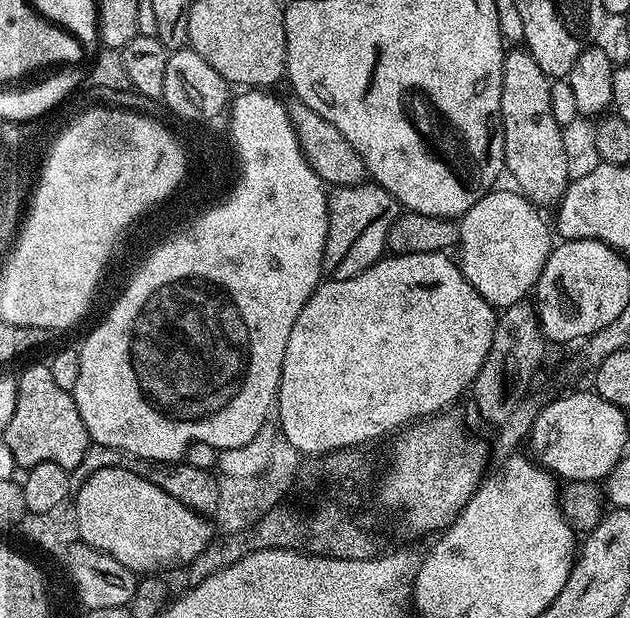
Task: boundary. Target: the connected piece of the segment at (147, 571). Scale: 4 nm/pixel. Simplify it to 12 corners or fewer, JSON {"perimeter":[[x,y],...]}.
{"perimeter":[[120,465],[74,492],[80,540],[139,577],[186,569],[213,523]]}

